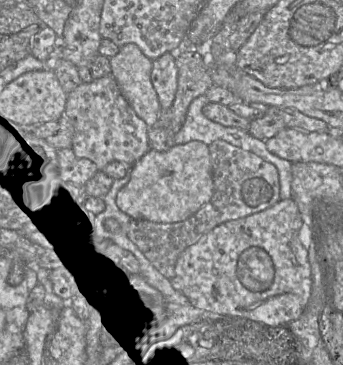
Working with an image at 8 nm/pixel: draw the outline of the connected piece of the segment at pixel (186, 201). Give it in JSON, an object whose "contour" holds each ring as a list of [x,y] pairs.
{"contour":[[[190,142],[166,153],[147,154],[130,168],[128,182],[117,192],[113,208],[128,221],[172,224],[185,221],[208,203],[213,178],[208,146]]]}

